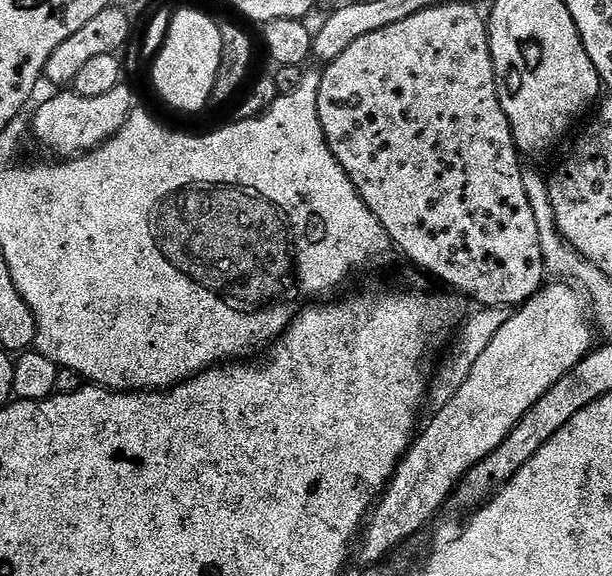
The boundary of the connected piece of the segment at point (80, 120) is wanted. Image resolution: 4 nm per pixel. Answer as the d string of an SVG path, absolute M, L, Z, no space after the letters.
M121 84L117 88L105 92L102 96L86 98L76 94L74 89L67 88L62 92L55 92L52 98L47 98L35 110L33 118L33 138L40 142L47 150L59 154L60 159L74 158L95 150L98 146L108 142L129 120L129 116L137 108L135 94Z

